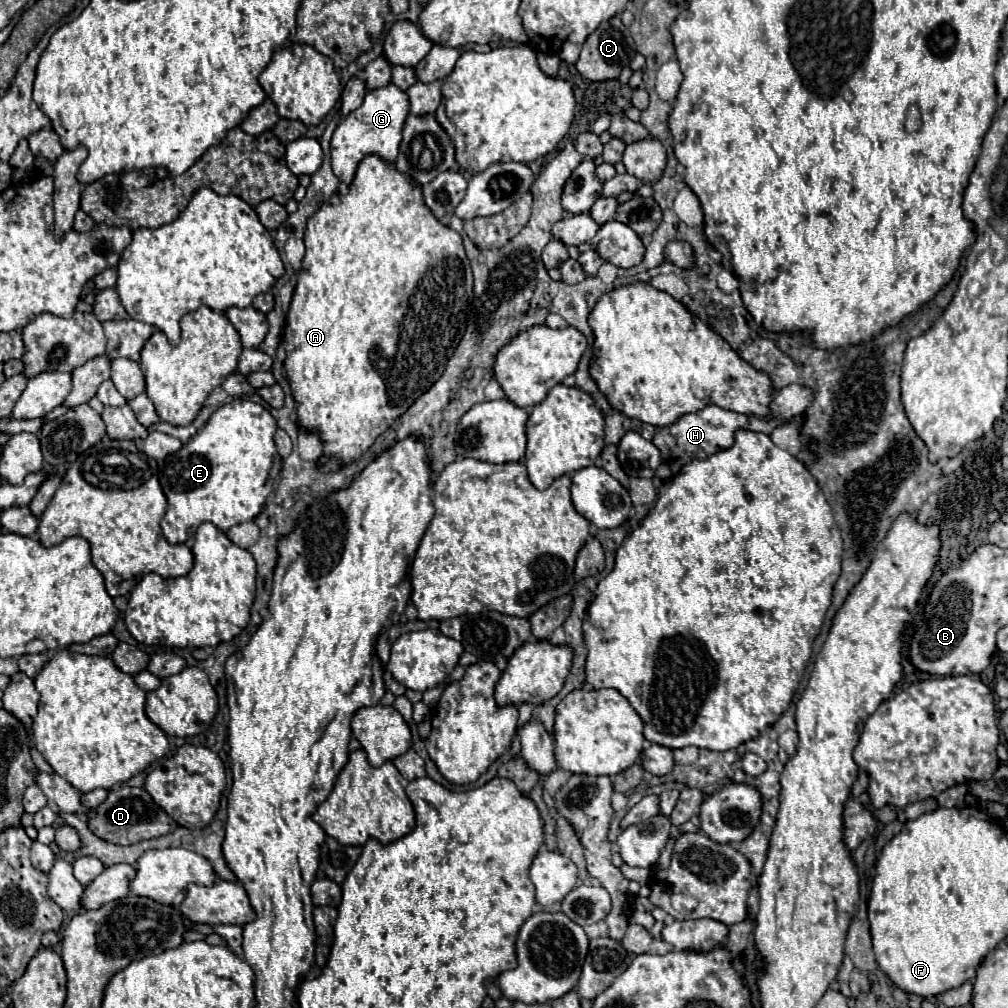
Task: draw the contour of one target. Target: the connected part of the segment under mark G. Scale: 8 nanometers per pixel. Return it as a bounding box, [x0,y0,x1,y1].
[330,82,410,184]

